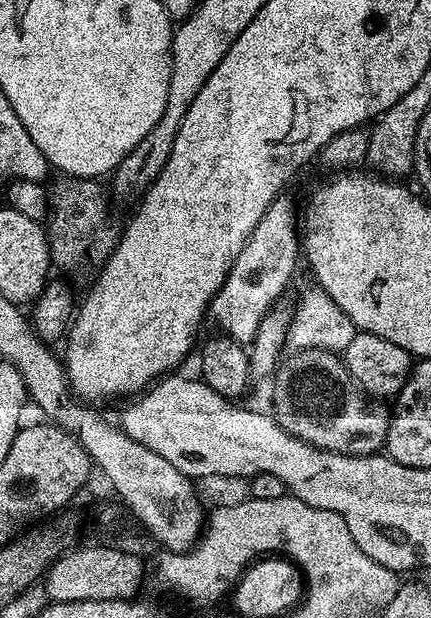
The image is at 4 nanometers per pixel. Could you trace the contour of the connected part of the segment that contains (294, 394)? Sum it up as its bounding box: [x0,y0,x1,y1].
[274,348,391,455]

